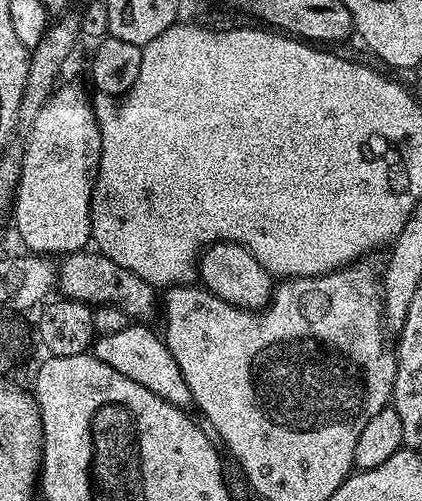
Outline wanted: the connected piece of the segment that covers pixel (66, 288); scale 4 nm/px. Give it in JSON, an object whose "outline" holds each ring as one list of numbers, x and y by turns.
{"outline":[[82,251,68,254,59,265,59,293,62,298,71,301,85,301,91,306,114,305,119,307,130,319,149,319,153,313,154,286,148,285,135,271,127,271,127,267,119,267,111,259,107,259,100,251]]}

